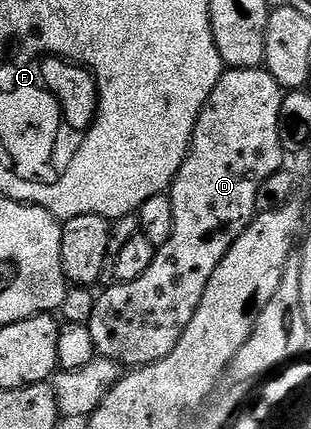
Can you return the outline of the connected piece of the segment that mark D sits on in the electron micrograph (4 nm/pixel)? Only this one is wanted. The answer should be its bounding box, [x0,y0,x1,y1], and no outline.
[86,69,285,369]

